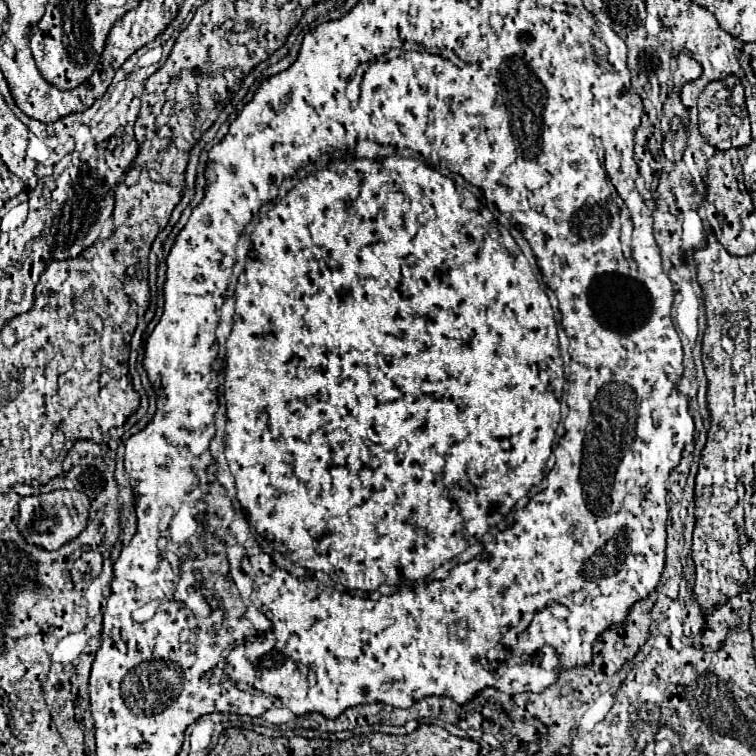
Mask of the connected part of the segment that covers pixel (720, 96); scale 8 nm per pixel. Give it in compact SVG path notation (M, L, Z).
M739 79L713 81L705 87L705 91L699 95L699 131L715 149L747 147L751 143L749 115L743 97L743 85Z

